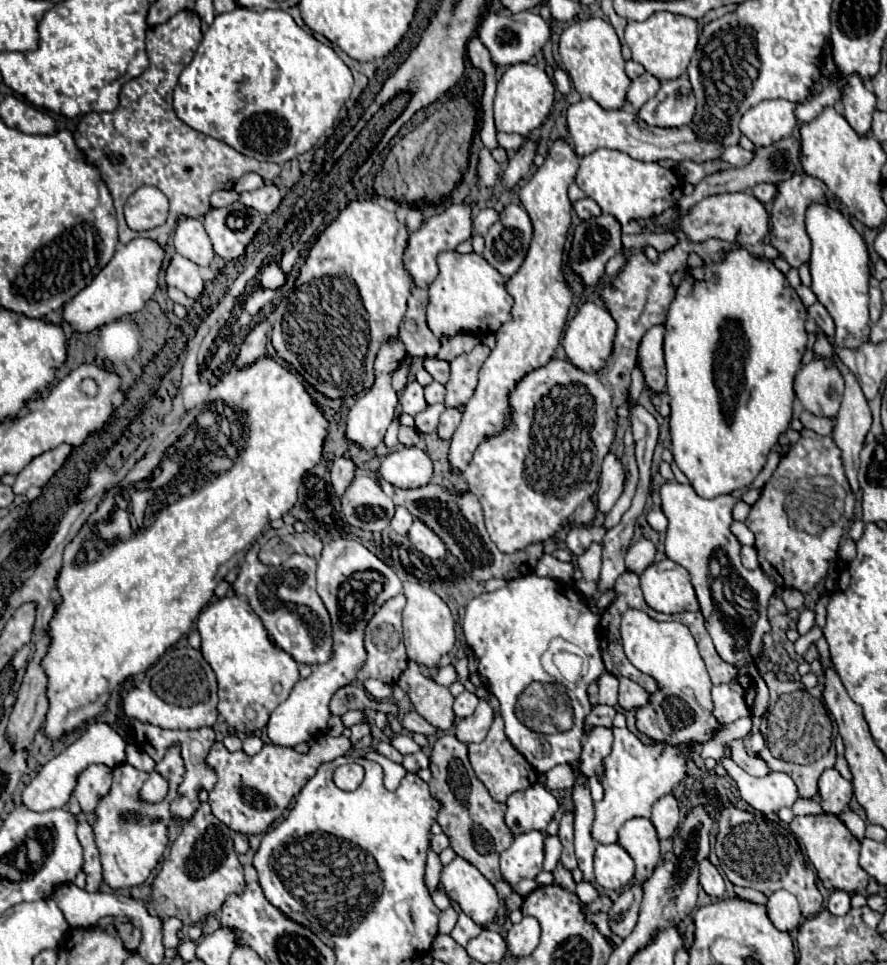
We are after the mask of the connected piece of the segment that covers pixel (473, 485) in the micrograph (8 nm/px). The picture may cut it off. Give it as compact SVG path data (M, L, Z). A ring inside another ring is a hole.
M680 228L670 230L678 242L658 254L658 262L650 262L646 254L638 252L632 254L626 260L626 266L620 270L618 276L612 278L610 286L604 286L602 290L602 302L614 322L618 324L614 348L608 358L608 364L598 374L588 374L568 360L556 360L552 358L548 364L530 370L512 390L508 396L510 406L510 420L506 428L500 434L486 436L480 446L476 448L472 460L462 470L462 478L468 484L468 490L480 500L484 522L488 528L488 534L492 542L498 546L500 552L512 554L518 550L524 550L528 544L540 544L552 538L556 532L560 532L568 524L588 526L594 522L598 508L594 502L594 494L598 492L598 476L604 456L610 452L616 420L616 410L620 406L628 404L628 388L630 388L630 372L636 366L636 348L640 338L656 324L664 324L666 310L674 298L674 288L670 282L670 274L676 270L686 268L686 258L690 252L700 254L702 260L706 258L718 258L726 248L732 244L724 240L704 240L704 242L692 242Z

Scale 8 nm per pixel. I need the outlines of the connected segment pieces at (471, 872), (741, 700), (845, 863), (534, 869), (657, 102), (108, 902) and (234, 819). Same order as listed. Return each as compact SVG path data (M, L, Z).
M454 858L448 866L442 868L442 884L454 902L470 916L480 928L486 928L496 918L500 906L494 886L466 860Z
M738 678L728 684L712 686L712 700L712 716L718 720L718 724L728 724L752 714L754 698L746 698L746 688L740 684Z
M820 814L820 816L796 816L790 822L790 831L804 846L805 854L816 872L818 878L826 888L844 890L848 894L856 894L866 888L870 876L860 868L858 864L858 852L860 842L850 834L850 830L844 826L844 822L838 816L832 814Z
M538 830L518 834L514 838L512 846L500 854L500 870L506 882L514 886L514 882L522 878L536 878L542 872L544 840L544 832Z
M686 76L662 82L662 88L650 98L638 116L650 126L684 126L694 116L694 94Z
M60 884L54 888L52 900L72 928L88 928L104 916L114 916L114 894L110 892L92 894L74 884Z
M324 734L312 742L308 754L298 754L294 748L266 744L256 756L246 756L242 750L228 752L222 742L214 742L206 756L206 766L218 774L218 782L208 798L212 814L234 832L246 836L264 834L272 822L284 814L290 800L316 774L318 766L344 756L350 746L352 744L346 736L334 738Z

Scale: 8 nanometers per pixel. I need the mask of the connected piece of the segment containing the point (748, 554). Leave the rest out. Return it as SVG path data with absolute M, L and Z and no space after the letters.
M742 546L742 564L744 568L748 570L756 570L760 564L758 564L758 554L756 554L756 548L752 546Z

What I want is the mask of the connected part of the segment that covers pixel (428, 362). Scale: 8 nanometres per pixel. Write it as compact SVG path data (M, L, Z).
M426 358L424 360L424 368L432 374L432 378L440 384L446 384L448 378L450 378L450 364L448 362L442 362L442 360L436 360L436 358Z

